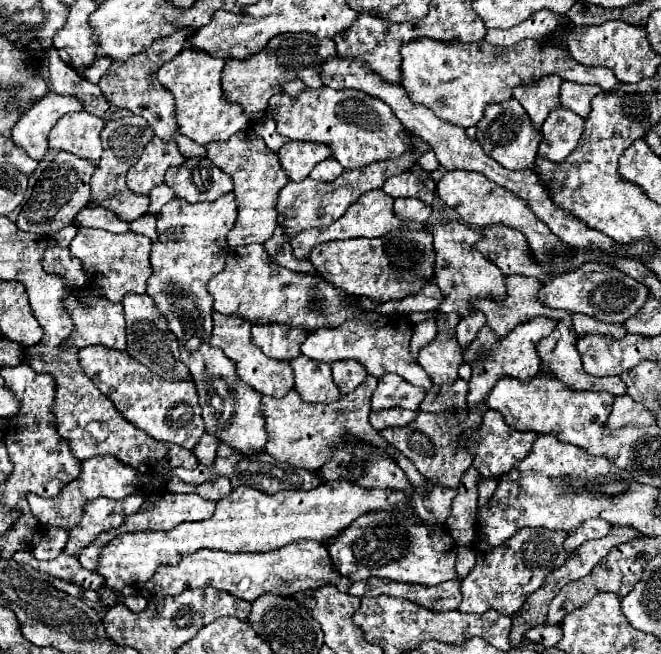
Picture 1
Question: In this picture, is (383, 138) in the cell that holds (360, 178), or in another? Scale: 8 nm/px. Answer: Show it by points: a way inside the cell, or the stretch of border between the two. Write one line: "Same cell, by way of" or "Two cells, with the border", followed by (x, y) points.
Two cells, with the border (345, 169), (363, 168), (374, 162), (403, 156), (411, 147), (409, 136), (405, 133), (405, 130)

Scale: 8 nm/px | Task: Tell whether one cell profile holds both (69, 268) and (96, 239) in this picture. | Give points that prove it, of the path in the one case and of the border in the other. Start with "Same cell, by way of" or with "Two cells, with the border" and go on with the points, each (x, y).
Two cells, with the border (78, 227), (78, 234), (76, 234), (76, 237), (70, 244), (70, 254), (72, 258), (76, 258), (82, 263), (82, 268), (88, 277), (87, 285)

